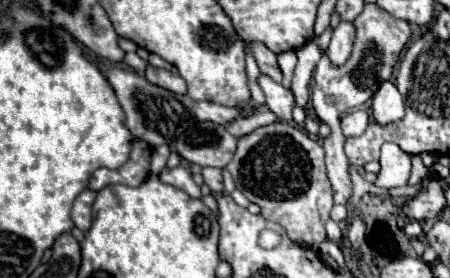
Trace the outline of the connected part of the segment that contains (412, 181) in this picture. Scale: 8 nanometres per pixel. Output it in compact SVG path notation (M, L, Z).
M414 155L412 157L412 173L410 173L408 185L418 185L424 179L424 175L428 175L428 173L430 173L430 169L424 167L424 163L422 163L422 159L418 155Z

